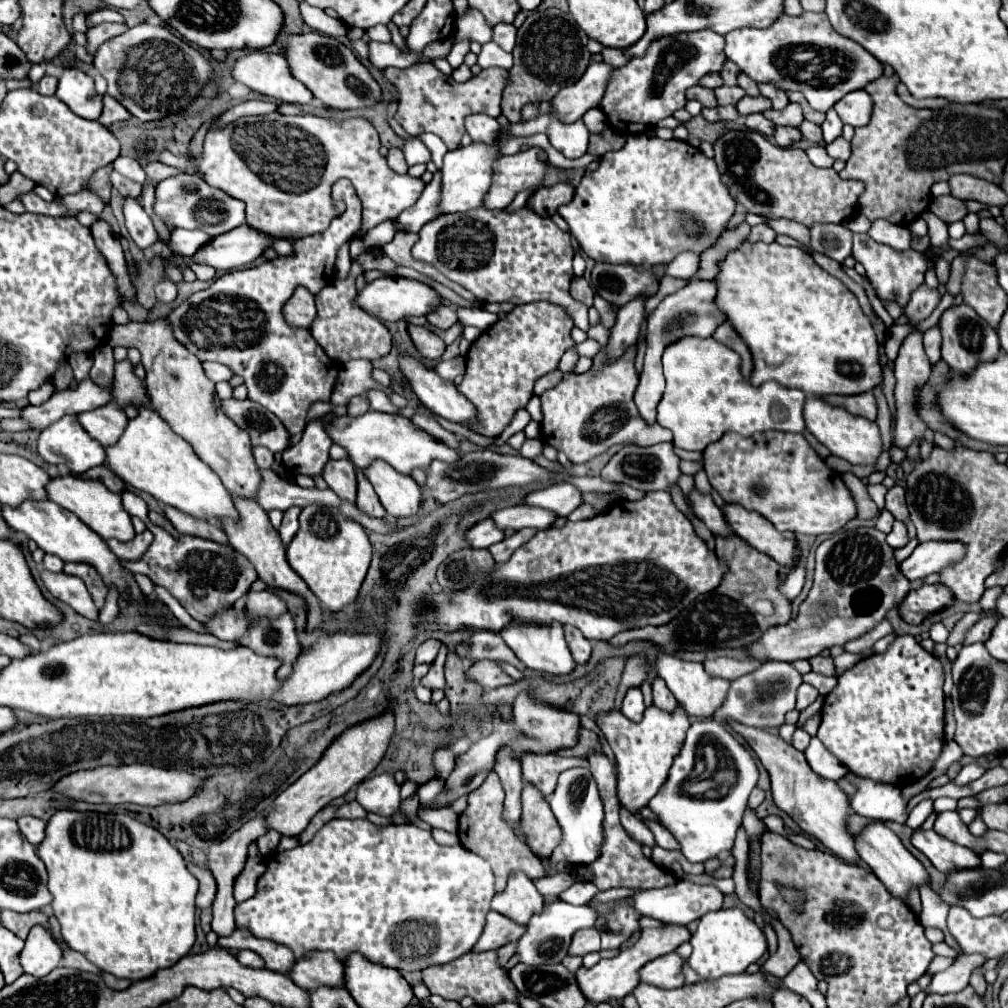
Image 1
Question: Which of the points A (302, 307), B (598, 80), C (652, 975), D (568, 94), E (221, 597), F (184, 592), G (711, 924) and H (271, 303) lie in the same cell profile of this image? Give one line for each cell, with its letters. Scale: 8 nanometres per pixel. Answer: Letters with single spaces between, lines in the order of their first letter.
A
B D
C
E F
G
H

